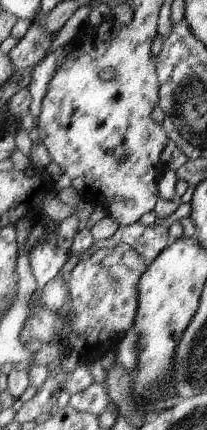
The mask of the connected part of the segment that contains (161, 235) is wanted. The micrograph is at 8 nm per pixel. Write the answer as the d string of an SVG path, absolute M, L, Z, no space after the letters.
M140 221L130 226L120 225L108 240L94 241L80 259L88 258L102 248L114 248L121 244L133 248L149 265L168 246L168 228L155 223L145 226Z

